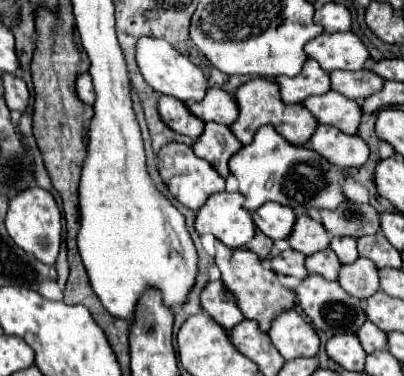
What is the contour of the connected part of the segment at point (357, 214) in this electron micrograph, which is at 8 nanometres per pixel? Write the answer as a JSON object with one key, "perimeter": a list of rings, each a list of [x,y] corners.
{"perimeter":[[[343,203],[337,211],[321,211],[321,221],[329,235],[349,235],[349,237],[363,237],[375,235],[379,225],[379,213],[371,205],[359,203]]]}

